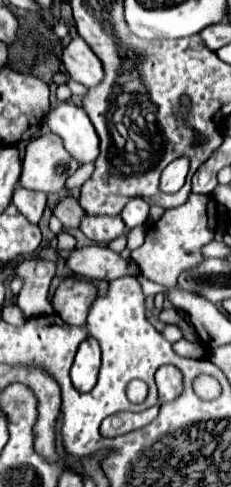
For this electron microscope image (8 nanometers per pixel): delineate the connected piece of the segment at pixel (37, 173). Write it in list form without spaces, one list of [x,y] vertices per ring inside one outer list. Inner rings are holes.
[[[46,133],[28,143],[20,185],[32,191],[58,193],[78,167],[78,161],[64,149],[60,135]]]

